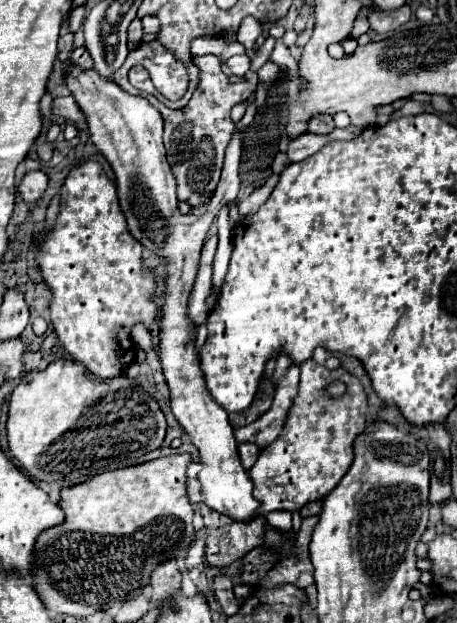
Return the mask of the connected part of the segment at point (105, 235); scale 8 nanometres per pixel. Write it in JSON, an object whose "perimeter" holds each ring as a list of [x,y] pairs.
{"perimeter":[[[87,160],[68,173],[60,189],[60,213],[52,229],[38,243],[36,261],[46,285],[52,289],[52,325],[64,349],[72,355],[72,359],[86,363],[98,377],[108,379],[122,375],[134,361],[130,339],[132,325],[142,321],[146,327],[152,327],[158,323],[160,311],[152,301],[156,287],[154,277],[150,271],[142,269],[142,245],[130,235],[124,213],[118,207],[116,187],[106,177],[100,163]]]}

